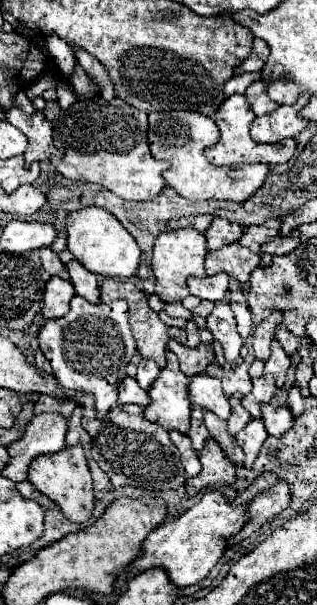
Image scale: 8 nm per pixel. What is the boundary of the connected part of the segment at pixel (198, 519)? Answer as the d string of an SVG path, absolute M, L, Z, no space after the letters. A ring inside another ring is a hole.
M209 489L199 503L195 503L187 513L177 519L165 521L165 525L157 527L143 545L143 557L135 561L127 573L133 569L137 573L151 569L151 567L165 567L171 581L177 587L195 585L197 581L205 579L207 573L215 567L215 563L223 557L227 539L237 535L245 523L249 523L249 507L247 505L233 505L219 489Z

